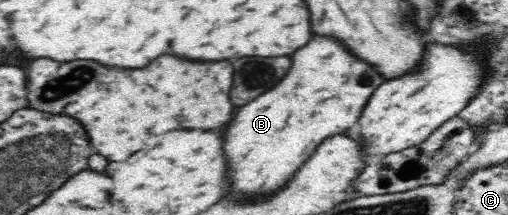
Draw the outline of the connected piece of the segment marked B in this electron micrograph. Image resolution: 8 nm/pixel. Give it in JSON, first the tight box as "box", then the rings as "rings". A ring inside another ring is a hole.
{"box":[226,34,384,192],"rings":[[[316,34],[306,46],[292,54],[292,68],[282,78],[282,82],[242,106],[228,128],[226,152],[230,158],[230,174],[234,176],[234,192],[272,192],[284,186],[292,172],[308,158],[308,154],[322,142],[323,138],[346,132],[358,122],[364,106],[384,82],[384,76],[366,60],[354,56],[354,52],[344,44],[344,40],[334,36]]]}

